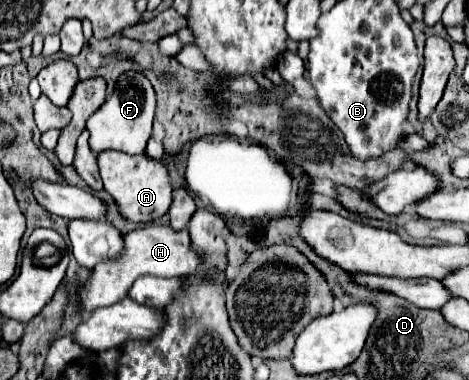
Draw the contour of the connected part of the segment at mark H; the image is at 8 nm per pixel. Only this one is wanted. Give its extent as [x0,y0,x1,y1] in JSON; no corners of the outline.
[79,226,203,312]

